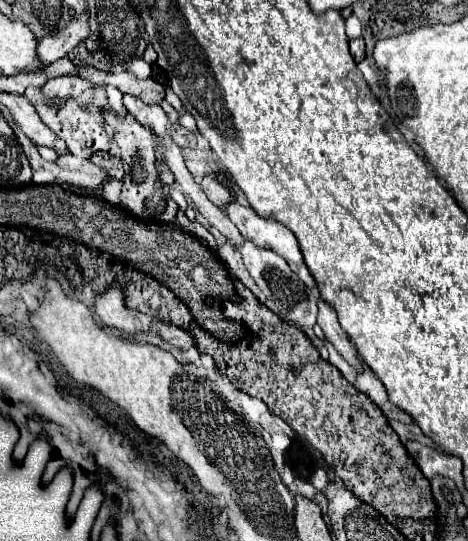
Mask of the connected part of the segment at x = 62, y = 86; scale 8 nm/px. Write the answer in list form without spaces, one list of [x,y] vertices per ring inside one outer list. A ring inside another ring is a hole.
[[[58,76],[58,78],[50,78],[42,92],[46,96],[48,102],[52,102],[56,96],[58,100],[68,100],[68,98],[76,98],[78,94],[84,94],[86,90],[90,90],[94,84],[86,78],[80,76]]]

